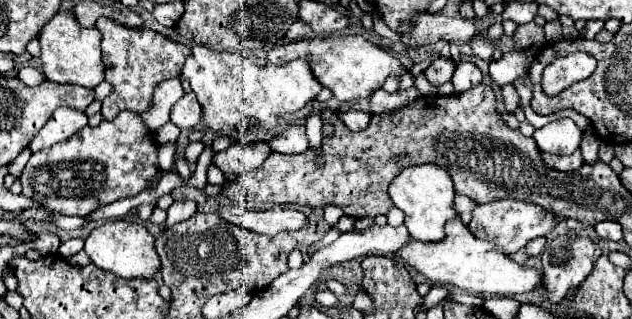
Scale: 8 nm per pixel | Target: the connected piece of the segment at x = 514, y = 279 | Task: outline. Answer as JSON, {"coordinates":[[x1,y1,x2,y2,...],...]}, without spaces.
{"coordinates":[[455,218,447,224,447,238,441,242,419,242,411,238,411,244,405,244,399,252,399,258,403,258,405,264,421,272,425,278,429,278,433,284,451,284,461,290,469,290,473,294,521,294,527,290,533,290,541,284,541,278,535,270,525,270,517,262,513,262,509,256,505,256,493,242,477,240,467,226,461,224,461,218]]}

